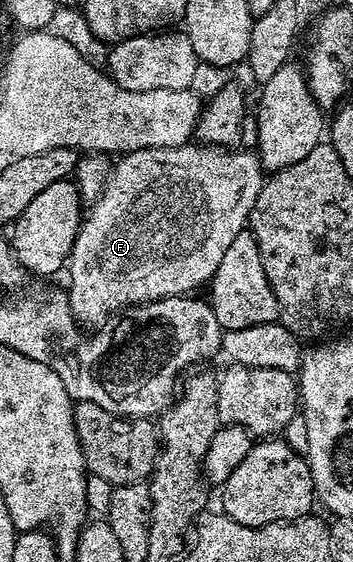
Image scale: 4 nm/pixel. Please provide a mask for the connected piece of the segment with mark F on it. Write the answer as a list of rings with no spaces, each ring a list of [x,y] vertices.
[[[186,145],[184,147],[160,147],[159,149],[147,149],[146,151],[130,151],[128,153],[122,154],[121,159],[118,163],[114,162],[112,164],[111,170],[109,172],[108,180],[105,187],[101,191],[101,196],[97,198],[97,202],[92,204],[91,210],[93,211],[84,216],[81,230],[77,233],[77,239],[73,242],[73,252],[69,255],[69,262],[67,264],[67,272],[69,271],[69,287],[67,286],[67,294],[69,297],[69,310],[73,312],[73,318],[77,320],[78,324],[86,325],[85,323],[97,323],[93,325],[101,325],[110,318],[108,317],[112,311],[117,311],[120,307],[126,307],[126,309],[132,308],[134,305],[144,305],[155,299],[176,299],[178,297],[188,296],[196,287],[201,287],[210,282],[215,273],[215,269],[219,265],[219,261],[223,261],[223,253],[227,253],[227,249],[231,245],[231,241],[235,241],[235,237],[240,231],[246,230],[249,214],[251,209],[255,205],[255,197],[259,197],[261,192],[261,185],[263,182],[263,168],[258,156],[254,154],[252,150],[249,149],[210,149],[205,145]]]

